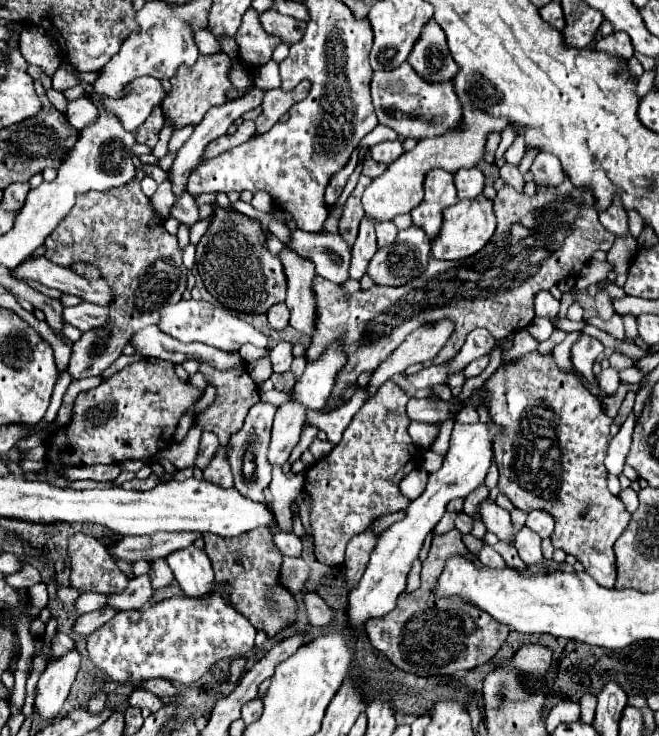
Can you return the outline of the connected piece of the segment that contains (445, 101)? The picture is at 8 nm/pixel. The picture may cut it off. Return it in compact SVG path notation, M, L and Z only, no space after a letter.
M403 63L393 71L375 71L371 81L371 99L379 123L395 129L399 137L425 139L441 135L449 127L455 127L461 117L461 103L453 91L453 83L427 83L413 71L409 63Z

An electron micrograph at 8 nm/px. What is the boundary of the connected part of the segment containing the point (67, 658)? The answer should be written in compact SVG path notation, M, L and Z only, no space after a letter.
M71 649L69 653L53 659L53 663L47 665L37 683L39 695L35 697L35 711L43 719L53 719L61 711L79 667L81 667L79 649Z

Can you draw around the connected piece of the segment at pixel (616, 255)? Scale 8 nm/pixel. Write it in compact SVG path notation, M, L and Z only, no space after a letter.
M629 235L629 239L615 239L613 249L607 253L607 261L613 263L615 273L617 273L617 285L623 285L627 279L627 265L629 265L629 257L633 255L633 251L637 249L637 241L635 237Z

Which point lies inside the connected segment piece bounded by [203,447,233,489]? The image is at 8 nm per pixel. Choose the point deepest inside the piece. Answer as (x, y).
(218, 471)

